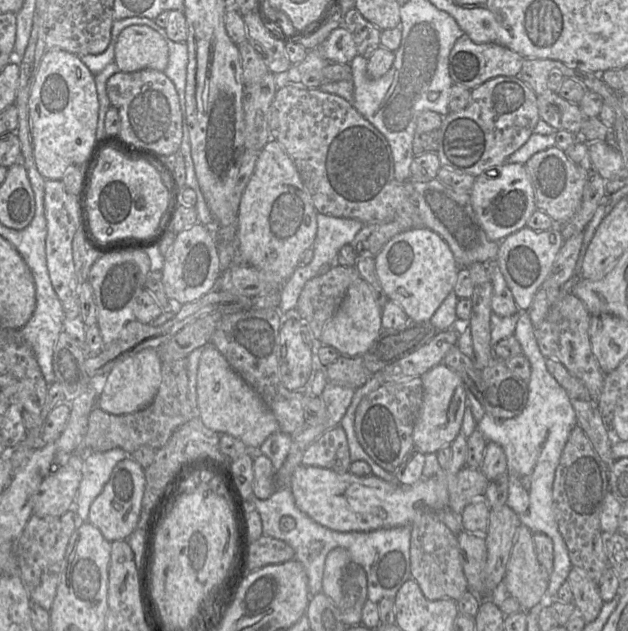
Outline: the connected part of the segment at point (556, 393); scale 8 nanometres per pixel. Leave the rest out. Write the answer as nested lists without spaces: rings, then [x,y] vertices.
[[[528,310],[520,311],[514,336],[521,345],[523,355],[528,358],[531,364],[526,406],[521,414],[506,420],[497,420],[485,413],[481,421],[477,423],[477,429],[480,430],[487,442],[499,444],[506,454],[507,505],[532,533],[544,533],[552,539],[554,562],[546,597],[554,599],[561,585],[567,580],[573,566],[555,517],[553,484],[563,449],[571,431],[578,423],[571,398],[547,369],[546,357],[538,346]]]

